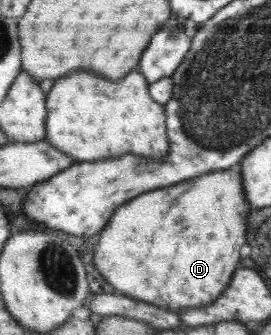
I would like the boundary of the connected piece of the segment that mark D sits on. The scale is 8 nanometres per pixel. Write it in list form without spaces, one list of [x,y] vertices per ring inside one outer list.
[[[240,164],[197,176],[194,180],[188,179],[186,182],[180,182],[180,184],[170,186],[170,188],[160,188],[160,190],[146,192],[144,196],[136,196],[136,200],[130,200],[113,212],[108,225],[97,235],[92,246],[92,250],[96,250],[93,263],[98,266],[99,273],[108,280],[108,284],[112,284],[120,293],[130,297],[136,296],[136,298],[146,300],[146,302],[150,302],[150,298],[152,298],[152,304],[166,310],[172,310],[172,312],[178,312],[180,306],[182,308],[204,307],[204,304],[209,305],[212,300],[215,301],[220,296],[220,292],[224,292],[232,274],[234,274],[234,270],[236,270],[236,264],[240,262],[240,248],[246,244],[246,224],[251,209],[242,186],[242,167],[240,167]]]

